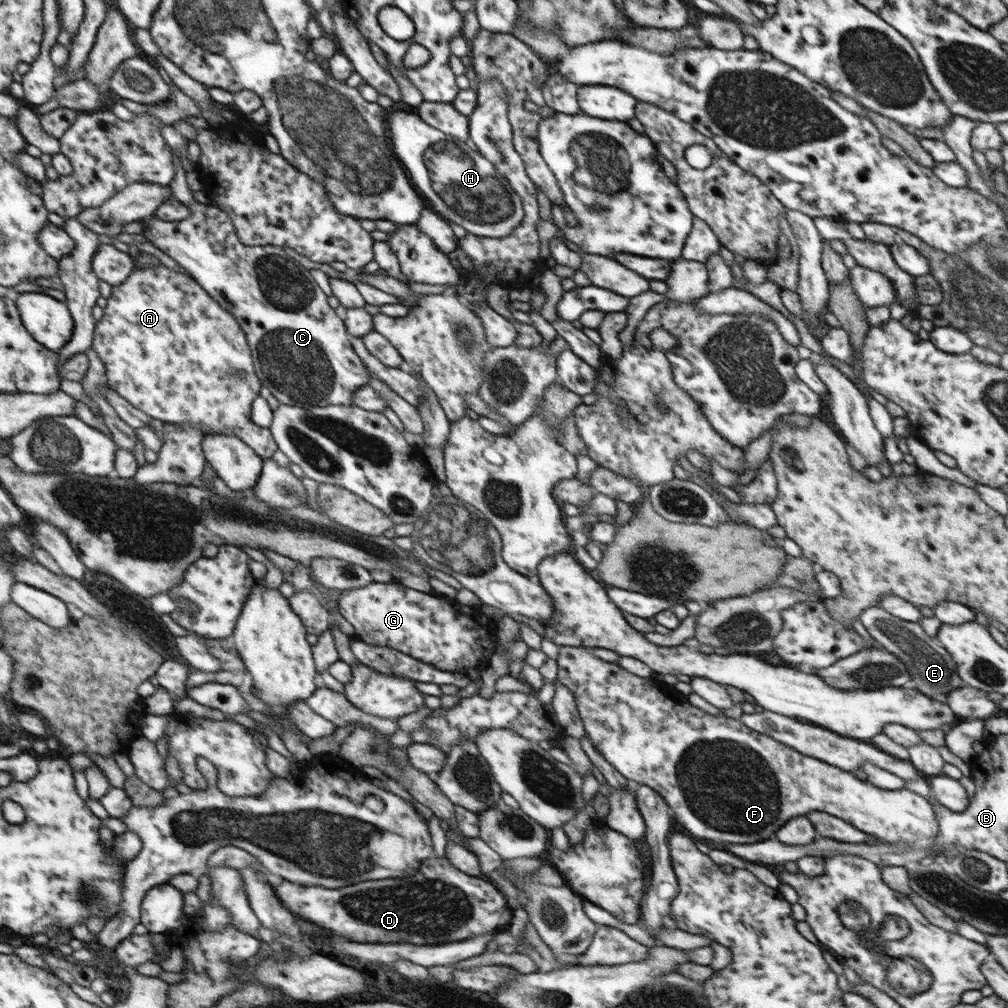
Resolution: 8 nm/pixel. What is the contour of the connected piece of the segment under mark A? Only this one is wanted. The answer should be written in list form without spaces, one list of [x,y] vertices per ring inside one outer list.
[[[162,263],[137,268],[125,283],[112,286],[111,295],[107,298],[107,305],[103,310],[103,317],[96,322],[92,347],[104,363],[109,388],[115,390],[119,395],[128,400],[130,404],[133,404],[152,418],[161,420],[164,423],[174,423],[180,426],[188,423],[200,425],[203,428],[203,438],[206,435],[237,436],[241,441],[250,446],[254,452],[259,453],[263,459],[271,458],[274,451],[277,450],[277,444],[270,430],[268,432],[250,430],[250,426],[252,426],[252,422],[250,422],[250,406],[252,406],[254,398],[258,396],[258,392],[264,392],[264,390],[254,365],[254,354],[251,352],[246,332],[242,325],[240,325],[240,321],[232,313],[228,312],[227,309],[224,309],[214,297],[208,294],[203,286],[196,282],[194,277],[184,275],[184,273],[177,273],[165,267]]]

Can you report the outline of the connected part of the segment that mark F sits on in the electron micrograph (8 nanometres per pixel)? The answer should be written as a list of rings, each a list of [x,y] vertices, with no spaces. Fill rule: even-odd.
[[[559,647],[558,657],[556,659],[558,664],[557,680],[571,690],[574,700],[576,700],[577,709],[582,719],[586,735],[596,747],[596,750],[608,761],[608,763],[616,768],[616,771],[621,776],[627,778],[634,785],[644,785],[652,788],[664,798],[667,805],[672,808],[676,820],[684,826],[696,840],[704,842],[710,841],[712,843],[732,843],[732,844],[752,844],[760,841],[773,838],[775,832],[784,826],[790,818],[795,816],[804,816],[806,813],[812,811],[820,811],[821,813],[828,813],[832,816],[837,816],[854,826],[859,828],[862,832],[870,834],[875,838],[884,840],[886,843],[917,845],[921,841],[933,840],[939,831],[937,818],[933,806],[924,799],[920,794],[914,793],[906,788],[900,790],[890,790],[878,788],[874,784],[867,781],[861,781],[854,776],[850,771],[834,767],[823,760],[818,760],[813,756],[806,756],[791,746],[778,742],[771,736],[756,732],[748,728],[740,719],[726,717],[726,715],[712,715],[704,712],[700,708],[690,704],[686,696],[678,693],[672,686],[665,684],[659,677],[644,677],[632,674],[625,671],[618,663],[609,663],[605,660],[599,659],[588,647]]]

